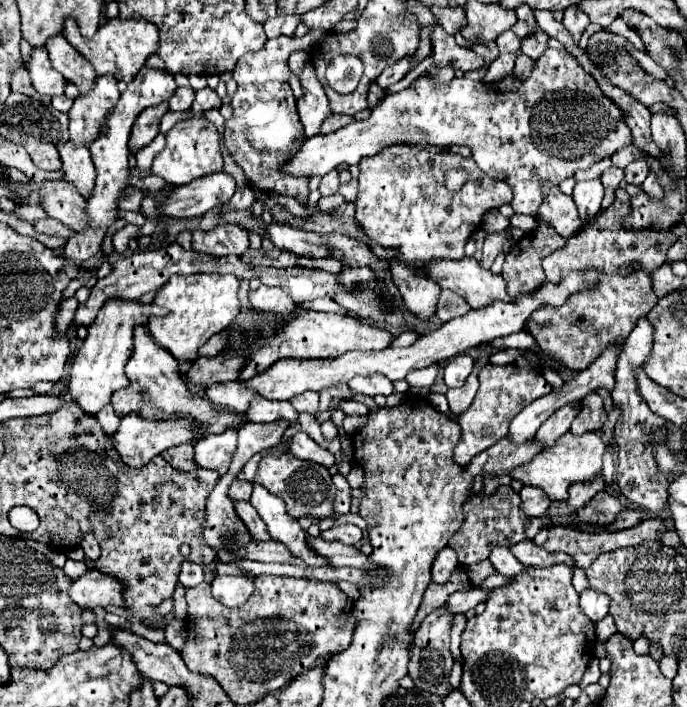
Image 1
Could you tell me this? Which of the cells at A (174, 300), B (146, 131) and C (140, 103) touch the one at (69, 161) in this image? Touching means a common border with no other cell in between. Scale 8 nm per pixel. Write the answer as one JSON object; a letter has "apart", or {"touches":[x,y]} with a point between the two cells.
{"A":"apart","B":"apart","C":{"touches":[95,172]}}

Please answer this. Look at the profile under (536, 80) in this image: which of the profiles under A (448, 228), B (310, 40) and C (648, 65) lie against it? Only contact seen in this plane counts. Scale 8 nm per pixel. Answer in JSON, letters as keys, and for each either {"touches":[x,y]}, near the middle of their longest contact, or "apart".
{"A":{"touches":[402,143]},"B":{"touches":[289,159]},"C":"apart"}

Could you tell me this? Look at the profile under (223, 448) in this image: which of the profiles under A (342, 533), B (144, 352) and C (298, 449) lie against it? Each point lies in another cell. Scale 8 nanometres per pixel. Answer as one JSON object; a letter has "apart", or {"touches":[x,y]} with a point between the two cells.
{"A":"apart","B":{"touches":[221,431]},"C":"apart"}

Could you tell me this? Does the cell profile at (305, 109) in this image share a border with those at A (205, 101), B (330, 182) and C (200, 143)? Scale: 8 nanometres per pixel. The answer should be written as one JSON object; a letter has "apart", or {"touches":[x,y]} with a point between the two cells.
{"A":"apart","B":"apart","C":"apart"}

